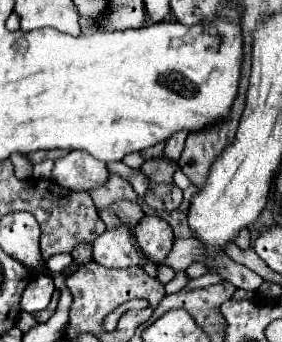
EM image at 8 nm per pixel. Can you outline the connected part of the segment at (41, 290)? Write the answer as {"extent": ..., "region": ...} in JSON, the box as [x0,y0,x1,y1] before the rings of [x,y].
{"extent":[21,275,55,313],"region":[[[37,275],[37,277],[27,285],[27,289],[23,291],[21,309],[27,311],[27,313],[43,311],[43,309],[49,305],[53,291],[55,291],[53,281],[51,281],[49,277],[45,277],[45,275]]]}

